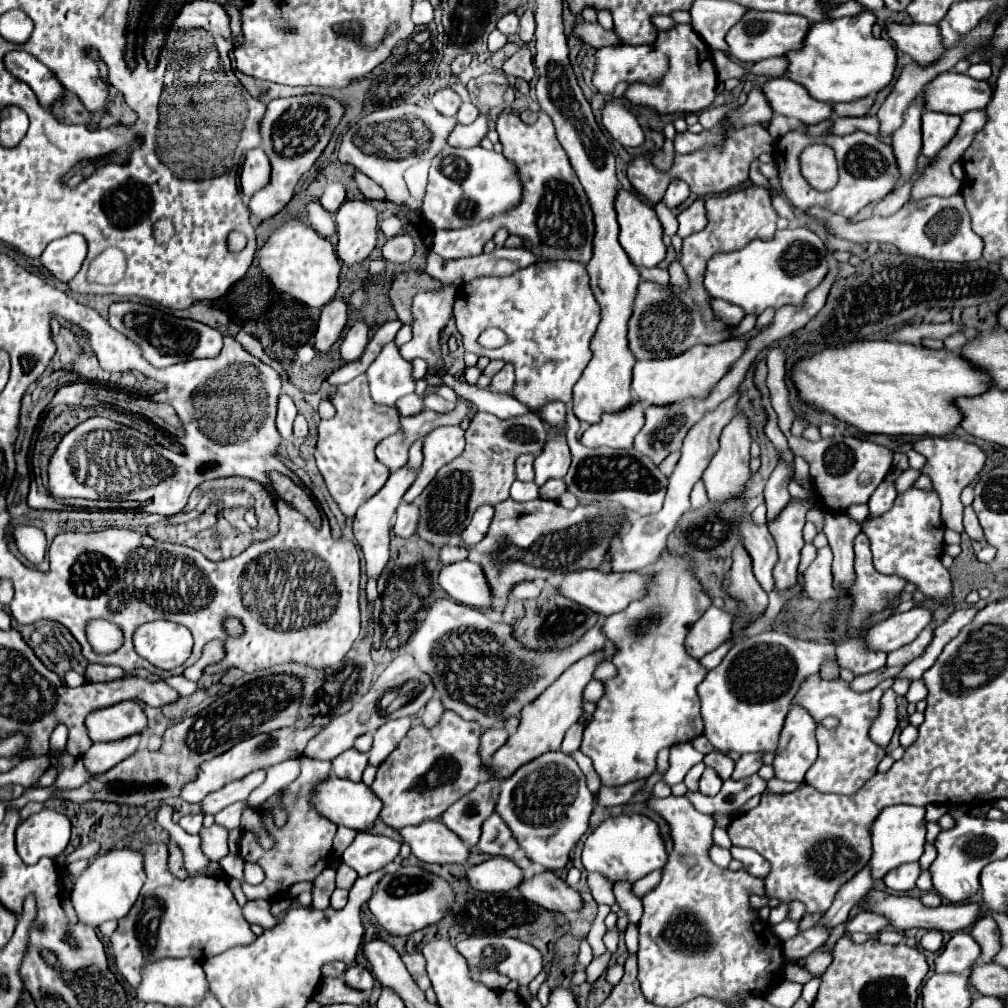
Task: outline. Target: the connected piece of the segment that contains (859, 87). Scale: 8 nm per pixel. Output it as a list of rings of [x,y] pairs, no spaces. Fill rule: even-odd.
[[[863,11],[853,17],[813,23],[805,37],[803,49],[787,53],[791,65],[785,77],[805,85],[817,101],[833,105],[879,93],[893,81],[897,53],[891,41],[873,37],[875,21],[877,17],[871,11]]]

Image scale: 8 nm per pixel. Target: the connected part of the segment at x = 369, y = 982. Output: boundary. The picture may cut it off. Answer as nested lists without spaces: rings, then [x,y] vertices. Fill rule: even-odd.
[[[359,965],[349,967],[349,969],[345,971],[343,979],[347,981],[347,985],[349,985],[351,989],[357,989],[357,991],[365,991],[365,993],[369,993],[371,987],[373,987],[373,975],[369,973],[369,969],[359,967]]]

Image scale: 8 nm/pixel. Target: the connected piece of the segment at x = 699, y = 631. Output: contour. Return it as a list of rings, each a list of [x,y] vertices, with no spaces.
[[[709,607],[701,617],[699,623],[691,627],[685,639],[687,653],[695,659],[701,659],[703,655],[715,651],[721,643],[727,641],[731,635],[733,617],[717,607]]]

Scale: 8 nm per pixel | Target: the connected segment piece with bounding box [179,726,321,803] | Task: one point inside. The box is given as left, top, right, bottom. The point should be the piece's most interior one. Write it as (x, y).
(260, 752)

